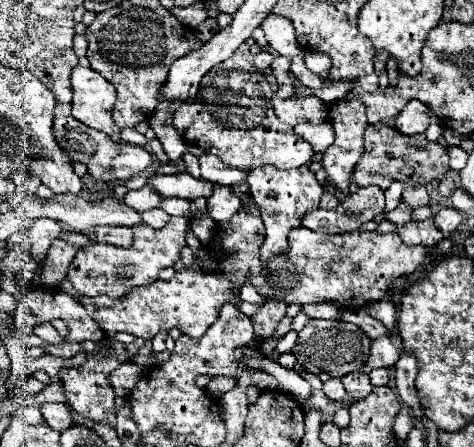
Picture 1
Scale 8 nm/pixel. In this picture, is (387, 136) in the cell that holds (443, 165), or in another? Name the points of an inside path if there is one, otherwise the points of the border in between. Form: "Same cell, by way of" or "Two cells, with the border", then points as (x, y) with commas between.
Same cell, by way of (391, 145)

